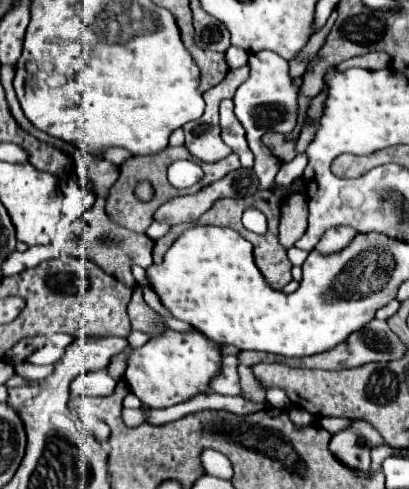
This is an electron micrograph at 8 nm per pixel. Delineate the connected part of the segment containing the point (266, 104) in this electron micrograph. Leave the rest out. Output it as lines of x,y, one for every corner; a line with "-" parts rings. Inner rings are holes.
274,52
250,54
250,78
236,90
234,112
242,122
246,136
250,138
250,148
260,148
260,136
268,130
272,132
292,132
298,118
298,86
290,78
288,62

